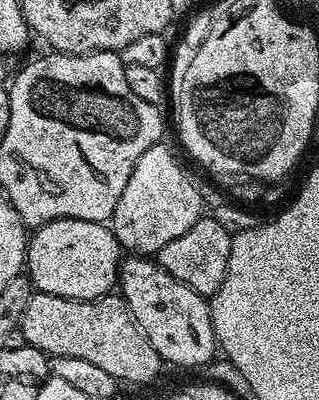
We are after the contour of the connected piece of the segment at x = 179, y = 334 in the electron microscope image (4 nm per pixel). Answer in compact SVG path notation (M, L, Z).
M130 256L121 263L118 276L120 296L126 301L130 315L138 321L138 327L148 336L152 348L162 357L163 363L174 366L202 366L216 354L214 325L210 319L210 304L203 295L196 293L188 284L180 284L176 276L164 272L164 268L150 256Z

